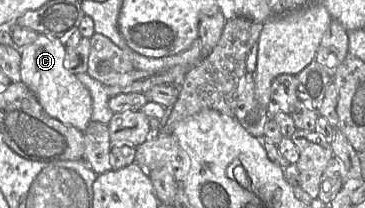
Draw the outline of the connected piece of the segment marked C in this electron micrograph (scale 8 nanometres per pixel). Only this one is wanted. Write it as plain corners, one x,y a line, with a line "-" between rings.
39,34
21,53
21,81
32,91
45,112
84,132
91,122
93,102
89,90
66,67
66,46
57,38

